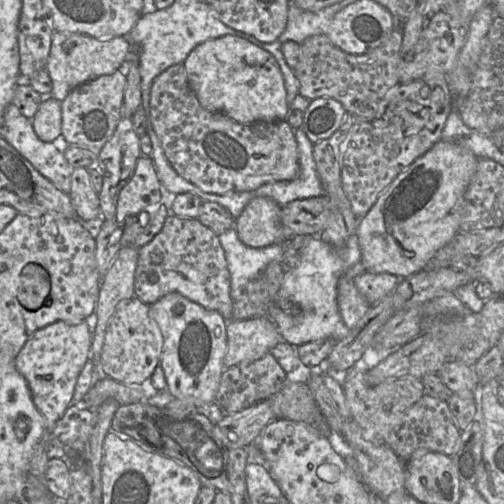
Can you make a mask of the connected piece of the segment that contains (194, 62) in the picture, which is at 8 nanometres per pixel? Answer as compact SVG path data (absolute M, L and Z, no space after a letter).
M225 35L197 45L183 61L183 65L188 83L206 111L222 113L240 124L286 120L289 105L286 99L284 78L276 59L265 49L244 38Z

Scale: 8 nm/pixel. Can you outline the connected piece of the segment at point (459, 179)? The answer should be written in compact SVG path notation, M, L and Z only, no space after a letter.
M440 140L418 158L380 194L369 212L359 219L356 235L366 271L410 277L424 270L434 254L458 233L464 194L476 172L479 158L456 142Z

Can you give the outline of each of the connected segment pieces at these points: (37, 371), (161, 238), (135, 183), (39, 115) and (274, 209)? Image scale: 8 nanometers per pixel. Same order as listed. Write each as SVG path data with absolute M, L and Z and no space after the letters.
M57 321L38 329L14 359L16 369L28 384L34 405L45 420L45 436L36 443L30 464L30 474L45 486L46 465L49 460L47 456L49 434L52 434L56 422L72 404L75 385L89 358L91 344L91 332L87 322L75 325Z
M169 214L161 231L147 244L138 248L138 261L134 276L135 297L151 305L166 294L177 292L208 310L214 310L232 320L233 299L231 278L219 236L204 226L198 218L184 218Z
M141 155L136 162L132 177L120 191L116 207L116 221L121 224L120 233L124 228L127 246L131 245L136 236L144 230L137 221L137 215L142 211L147 211L147 215L152 214L153 207L160 204L162 198L162 186L153 161L150 157Z
M43 96L31 123L36 136L43 142L51 143L61 135L61 102L49 96Z
M253 198L236 218L234 227L239 240L252 248L283 243L281 208L271 198Z

